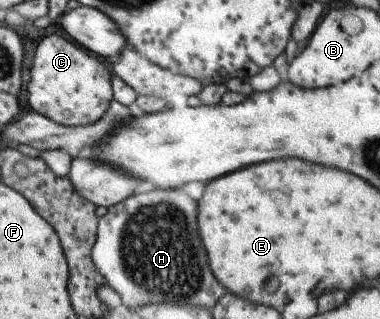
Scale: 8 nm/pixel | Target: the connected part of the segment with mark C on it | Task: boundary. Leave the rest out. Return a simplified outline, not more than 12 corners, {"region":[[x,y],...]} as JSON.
{"region":[[59,34],[41,38],[27,104],[88,125],[112,98],[102,58]]}

